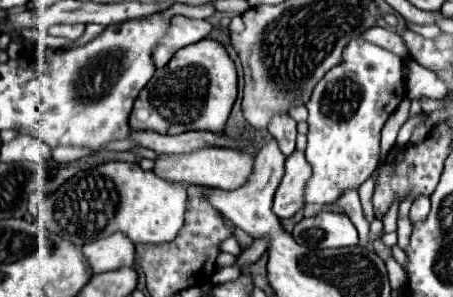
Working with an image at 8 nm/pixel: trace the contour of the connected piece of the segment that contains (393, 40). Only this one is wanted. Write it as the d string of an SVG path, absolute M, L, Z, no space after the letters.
M374 26L366 34L362 34L362 38L368 40L368 42L374 42L374 44L386 48L386 50L392 50L394 54L398 54L402 58L408 56L408 50L406 50L406 44L402 42L402 36L398 32L394 32L392 28L386 30L382 26Z

